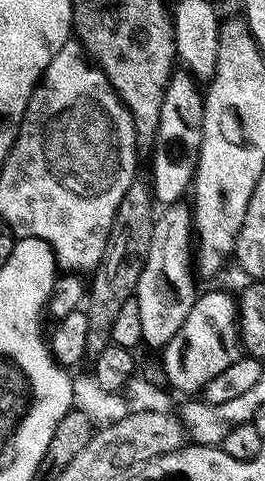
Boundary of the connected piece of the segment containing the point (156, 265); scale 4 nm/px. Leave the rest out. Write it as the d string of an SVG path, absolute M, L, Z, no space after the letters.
M180 202L168 204L153 226L153 238L149 238L149 254L145 258L145 266L141 270L141 278L135 287L133 299L137 302L137 310L141 310L141 334L146 347L162 350L168 342L181 330L181 322L189 318L189 310L193 310L197 289L195 289L197 273L193 267L193 208L190 203Z

